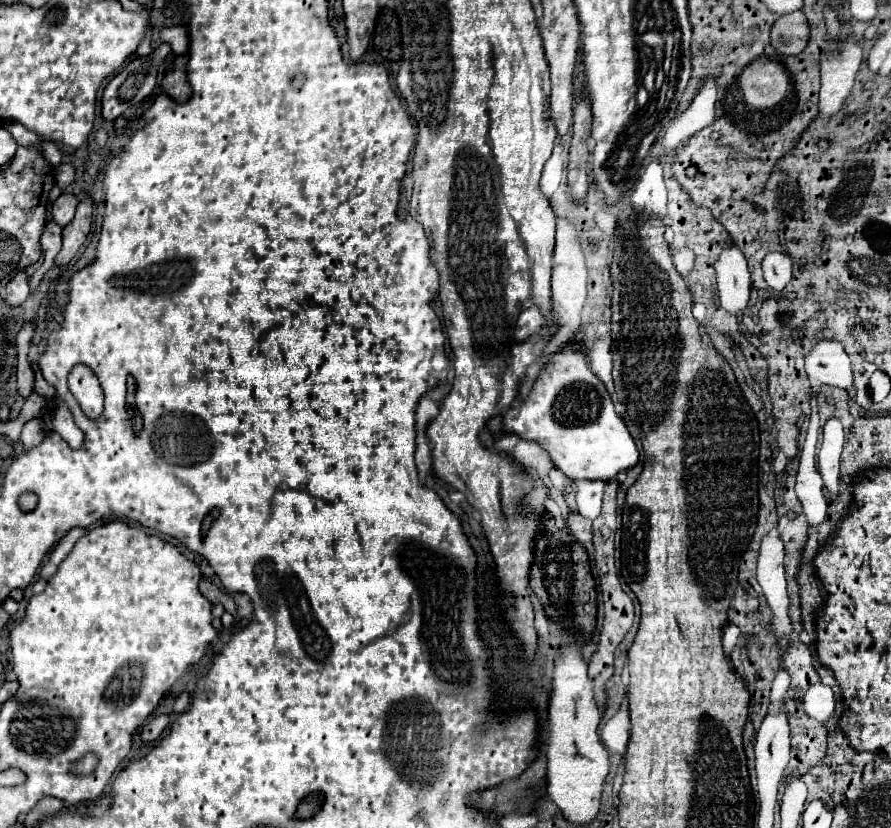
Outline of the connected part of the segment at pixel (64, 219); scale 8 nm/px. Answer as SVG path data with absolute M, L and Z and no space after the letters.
M61 194L51 206L53 222L57 222L59 226L67 226L75 216L75 208L77 208L77 198L73 194Z

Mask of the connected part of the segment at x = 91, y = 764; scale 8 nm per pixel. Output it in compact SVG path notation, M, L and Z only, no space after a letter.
M87 754L83 760L79 760L75 764L75 772L77 774L89 774L89 772L93 772L95 766L97 766L97 758L93 754Z

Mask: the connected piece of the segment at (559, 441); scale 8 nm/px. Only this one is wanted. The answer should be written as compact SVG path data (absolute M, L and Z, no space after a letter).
M579 336L569 338L551 358L545 362L543 372L535 378L527 400L521 406L511 408L503 416L503 434L517 434L523 440L537 442L551 458L555 468L559 468L571 480L611 480L621 470L629 470L639 460L639 450L623 422L615 412L611 396L603 382L593 374L589 360L581 350Z

